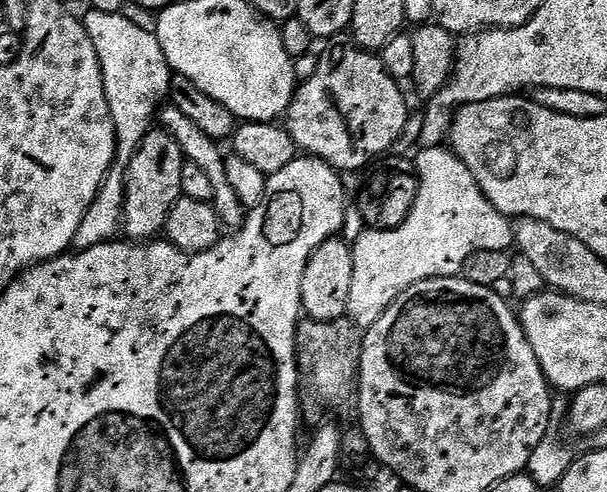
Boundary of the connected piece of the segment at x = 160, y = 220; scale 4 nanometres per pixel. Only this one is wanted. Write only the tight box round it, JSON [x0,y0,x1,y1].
[123,129,187,241]

